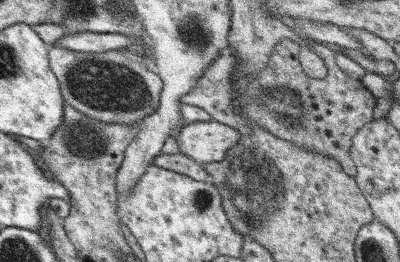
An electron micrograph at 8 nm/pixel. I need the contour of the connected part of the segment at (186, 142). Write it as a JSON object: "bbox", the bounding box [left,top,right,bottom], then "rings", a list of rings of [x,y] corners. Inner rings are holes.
{"bbox":[175,119,239,164],"rings":[[[211,119],[181,126],[176,130],[175,139],[179,153],[203,164],[223,160],[225,151],[239,139],[239,133],[228,124]]]}

